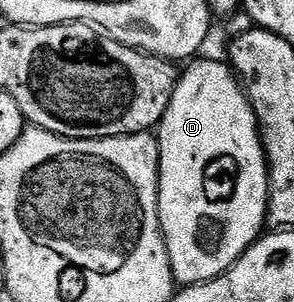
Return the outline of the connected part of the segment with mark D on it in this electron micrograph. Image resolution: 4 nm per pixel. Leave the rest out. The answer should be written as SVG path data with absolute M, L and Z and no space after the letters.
M198 58L187 72L183 71L178 77L178 85L174 88L172 98L168 102L168 110L158 123L156 135L158 137L158 217L162 227L162 236L166 239L168 258L172 266L172 274L179 285L189 286L203 284L206 280L215 280L224 274L242 257L255 240L263 235L266 219L266 204L270 200L270 173L266 170L266 152L262 149L262 137L258 134L258 120L250 105L249 98L242 90L238 77L234 75L229 63L218 60L202 60Z

